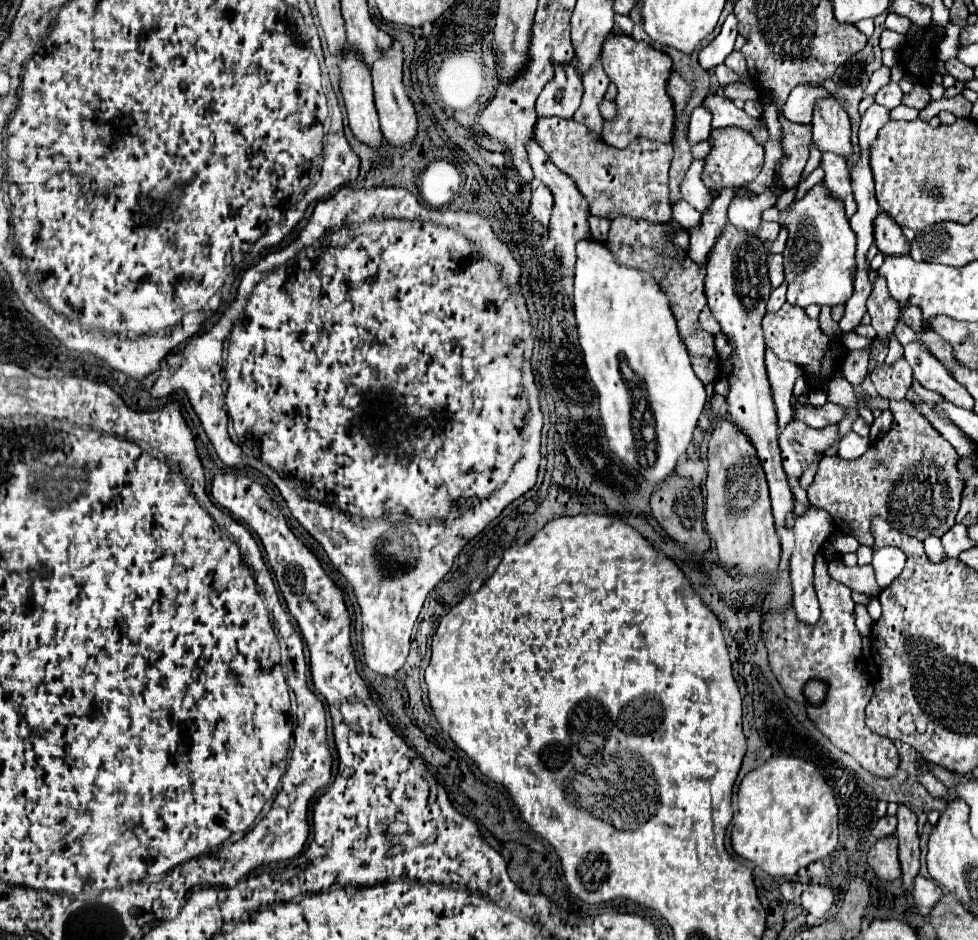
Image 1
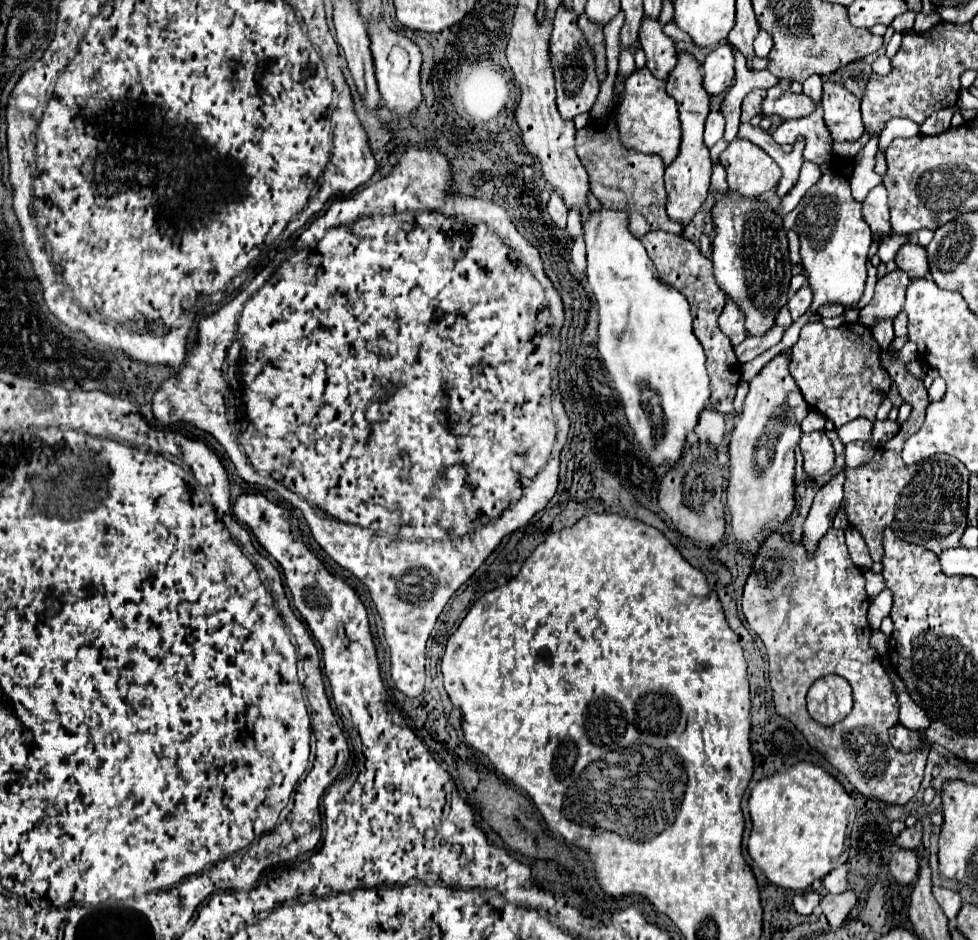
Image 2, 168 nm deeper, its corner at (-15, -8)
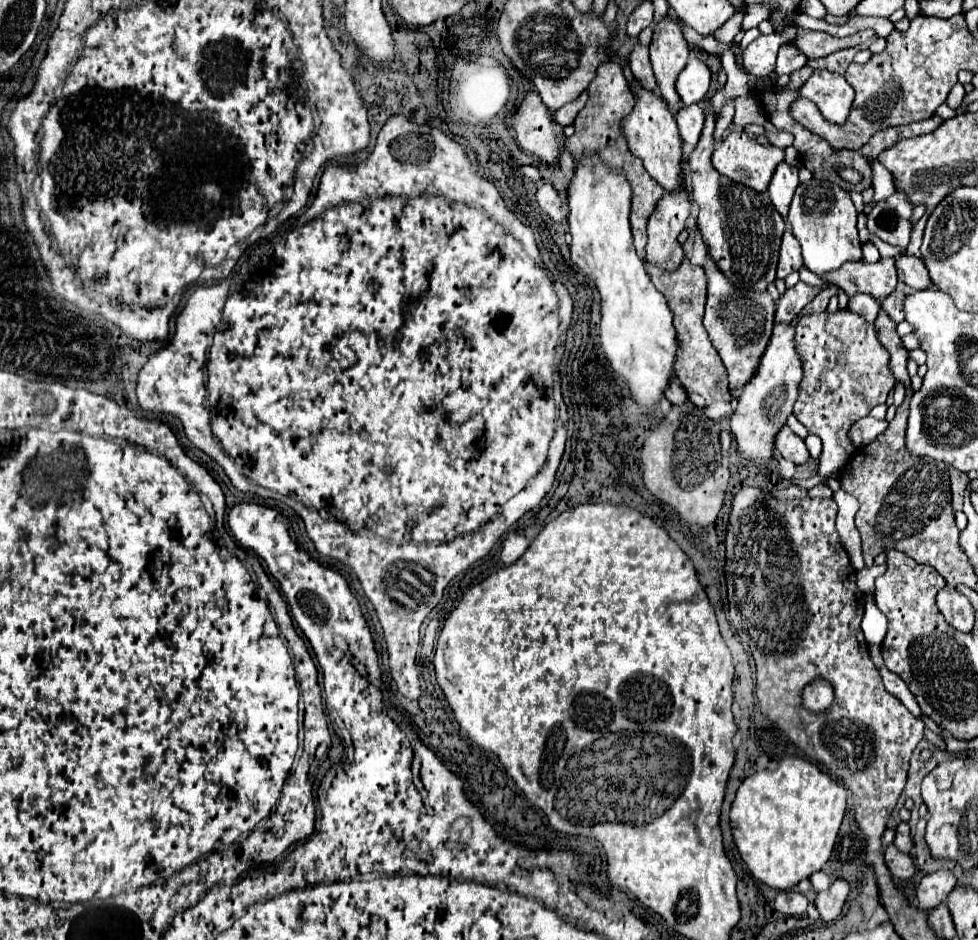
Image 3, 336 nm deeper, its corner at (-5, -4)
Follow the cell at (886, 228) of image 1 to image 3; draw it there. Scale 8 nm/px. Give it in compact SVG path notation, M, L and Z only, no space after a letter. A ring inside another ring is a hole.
M900 254L896 258L896 268L898 268L898 280L908 284L912 290L922 290L930 286L928 270L918 256Z

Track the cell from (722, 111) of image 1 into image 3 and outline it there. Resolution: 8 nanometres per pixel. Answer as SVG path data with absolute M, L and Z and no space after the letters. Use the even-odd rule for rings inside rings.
M780 162L770 180L768 194L770 194L772 204L784 218L786 218L786 212L788 212L788 206L790 206L796 186L798 186L798 168L790 166L788 162Z

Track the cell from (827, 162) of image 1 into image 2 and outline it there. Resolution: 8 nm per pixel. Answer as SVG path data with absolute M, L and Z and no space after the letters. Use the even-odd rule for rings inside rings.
M880 184L876 186L868 198L864 200L862 204L862 212L864 212L864 218L866 222L870 224L872 228L872 234L874 234L874 240L880 240L880 238L888 238L892 236L892 224L890 224L890 208L888 208L888 194L886 194L886 188Z

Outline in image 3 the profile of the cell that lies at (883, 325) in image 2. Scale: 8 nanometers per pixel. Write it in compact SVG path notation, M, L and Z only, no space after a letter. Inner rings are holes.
M856 296L856 298L850 298L850 304L848 304L848 310L856 312L858 316L862 316L866 322L874 324L878 312L880 312L880 302L874 300L872 296Z

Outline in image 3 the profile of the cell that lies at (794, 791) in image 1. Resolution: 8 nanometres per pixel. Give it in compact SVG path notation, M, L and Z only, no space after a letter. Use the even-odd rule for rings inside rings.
M790 756L780 762L778 770L756 772L740 784L730 810L734 844L742 860L748 864L750 872L758 880L762 880L764 884L776 890L786 890L796 886L802 878L808 878L810 874L818 872L828 862L844 812L846 812L844 786L836 784L828 774L820 772L818 766L814 766L812 762Z

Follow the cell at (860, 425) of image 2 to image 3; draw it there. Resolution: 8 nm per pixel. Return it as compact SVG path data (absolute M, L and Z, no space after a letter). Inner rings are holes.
M866 416L862 420L856 420L850 428L850 440L856 448L870 444L870 440L874 440L876 436L880 436L884 430L888 428L888 424L884 420L874 420L872 416Z

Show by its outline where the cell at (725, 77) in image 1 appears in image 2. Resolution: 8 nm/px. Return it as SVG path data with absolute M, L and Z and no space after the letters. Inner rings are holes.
M752 90L752 92L744 98L740 122L750 122L754 116L764 116L764 112L762 112L764 96L766 96L766 90Z

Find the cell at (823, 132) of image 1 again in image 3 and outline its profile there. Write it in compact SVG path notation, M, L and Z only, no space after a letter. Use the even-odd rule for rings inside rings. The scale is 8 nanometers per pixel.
M814 70L798 94L810 98L832 124L844 124L854 102L854 88L844 80L844 76L828 70Z

